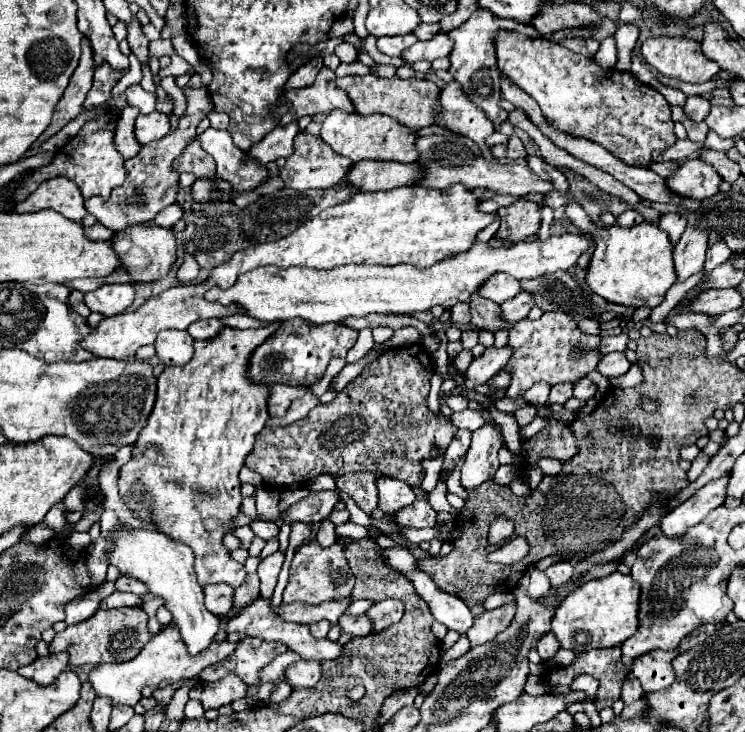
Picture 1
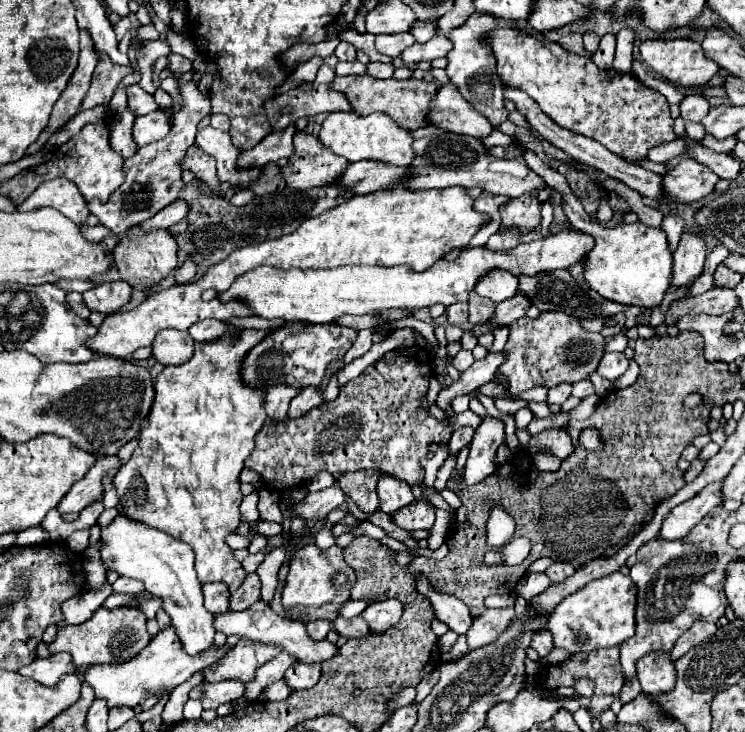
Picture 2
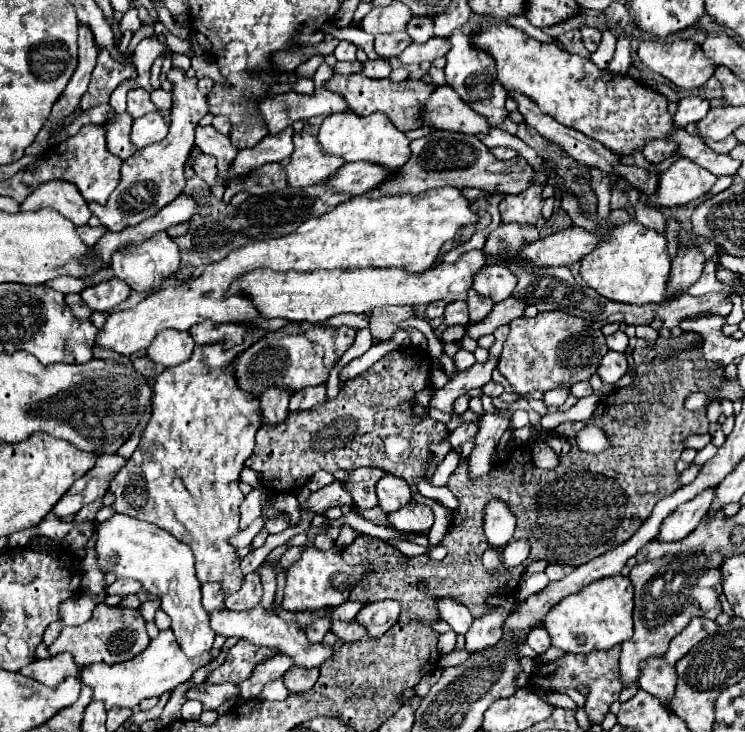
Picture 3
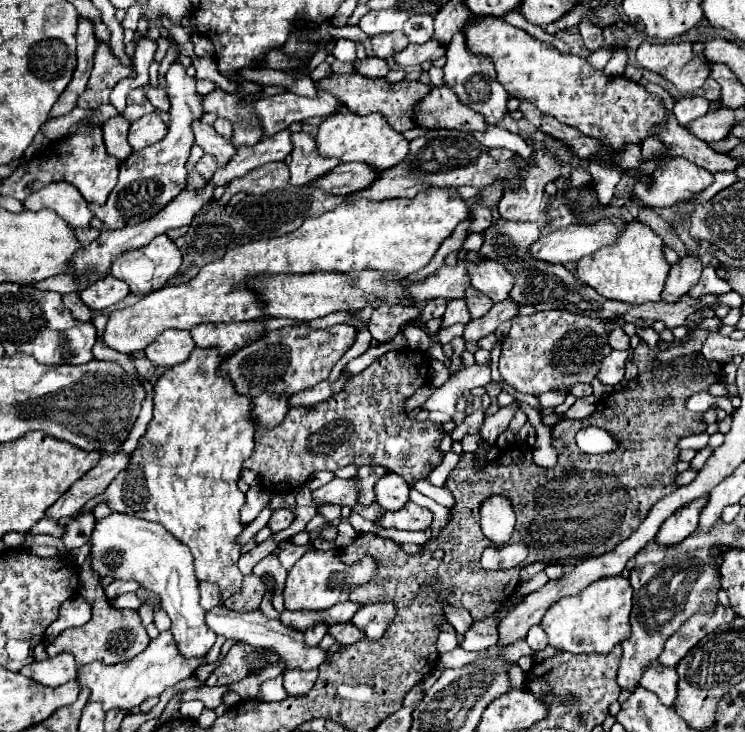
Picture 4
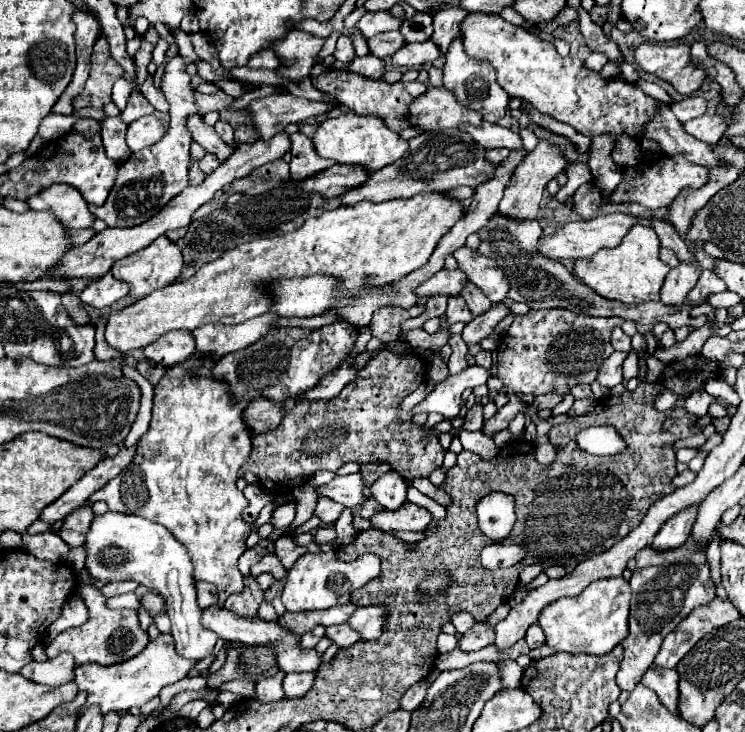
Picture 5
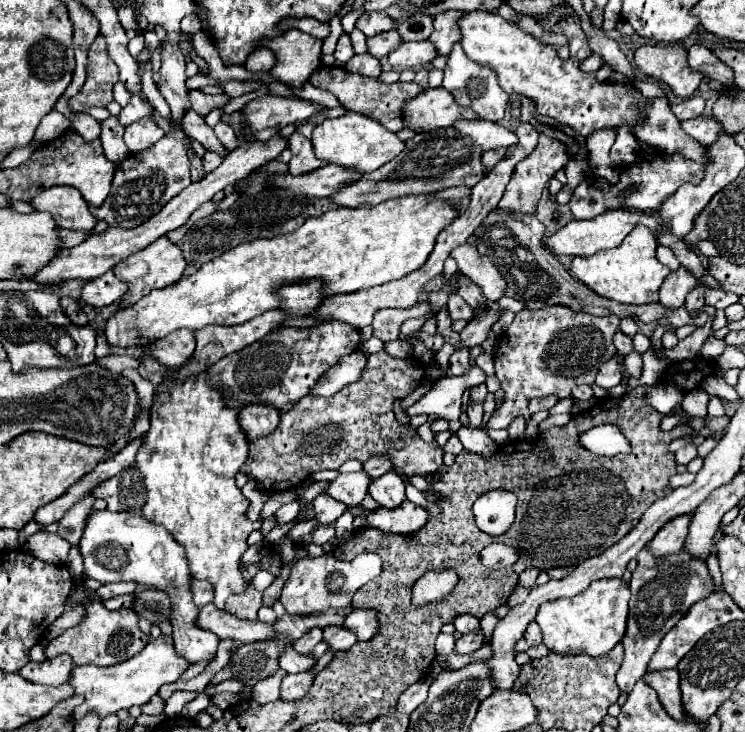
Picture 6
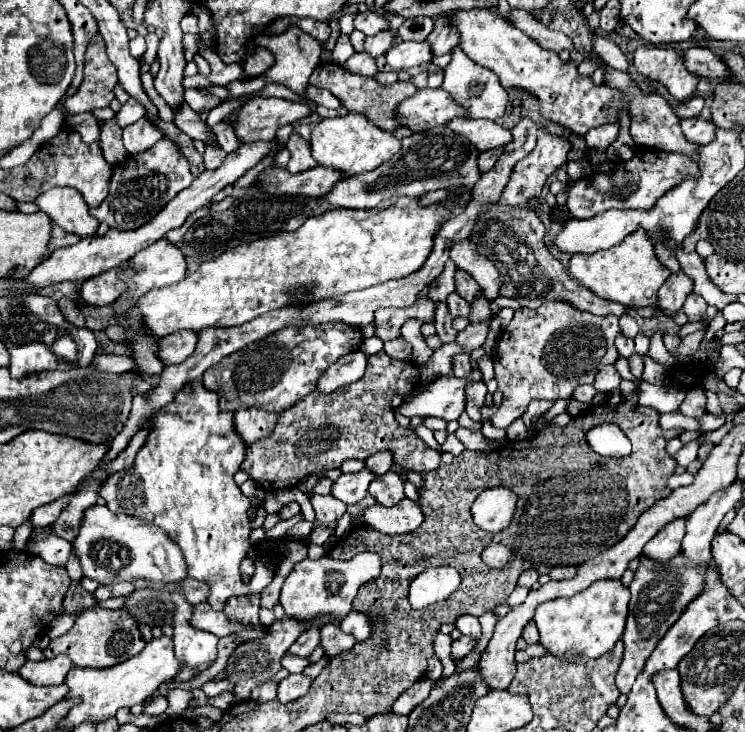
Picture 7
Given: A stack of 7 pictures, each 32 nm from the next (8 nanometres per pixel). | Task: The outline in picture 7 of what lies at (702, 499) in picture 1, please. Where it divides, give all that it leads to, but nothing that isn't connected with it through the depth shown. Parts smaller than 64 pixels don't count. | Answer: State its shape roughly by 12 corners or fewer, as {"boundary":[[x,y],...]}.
{"boundary":[[684,520],[666,524],[644,546],[658,564],[680,552]]}

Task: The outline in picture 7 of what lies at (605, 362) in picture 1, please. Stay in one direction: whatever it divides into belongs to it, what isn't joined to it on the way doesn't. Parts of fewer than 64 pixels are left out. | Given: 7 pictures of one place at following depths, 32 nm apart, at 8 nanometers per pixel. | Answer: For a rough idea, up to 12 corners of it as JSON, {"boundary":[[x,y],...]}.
{"boundary":[[614,364],[600,368],[594,388],[612,392],[622,382]]}

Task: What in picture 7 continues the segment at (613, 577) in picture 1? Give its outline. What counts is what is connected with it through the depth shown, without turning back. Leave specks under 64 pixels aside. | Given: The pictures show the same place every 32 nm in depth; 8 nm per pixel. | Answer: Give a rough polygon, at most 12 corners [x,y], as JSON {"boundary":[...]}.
{"boundary":[[600,580],[536,608],[540,644],[600,658],[624,634],[630,590]]}

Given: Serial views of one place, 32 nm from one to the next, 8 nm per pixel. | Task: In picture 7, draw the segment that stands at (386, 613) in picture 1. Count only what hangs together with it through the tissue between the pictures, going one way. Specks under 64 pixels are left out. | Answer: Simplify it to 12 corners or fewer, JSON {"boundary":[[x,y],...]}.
{"boundary":[[352,610],[340,628],[358,642],[372,634],[372,620]]}

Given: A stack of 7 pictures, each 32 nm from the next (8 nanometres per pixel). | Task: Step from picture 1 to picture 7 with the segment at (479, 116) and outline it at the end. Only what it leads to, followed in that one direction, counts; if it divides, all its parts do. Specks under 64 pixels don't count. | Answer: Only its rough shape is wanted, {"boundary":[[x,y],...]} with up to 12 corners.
{"boundary":[[424,88],[398,106],[412,132],[464,118],[442,88]]}

